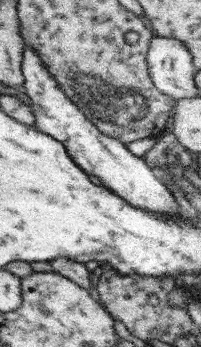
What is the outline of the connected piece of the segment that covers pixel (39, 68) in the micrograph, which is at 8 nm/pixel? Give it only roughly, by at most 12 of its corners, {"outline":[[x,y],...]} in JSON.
{"outline":[[24,52],[23,91],[37,129],[138,209],[176,218],[157,170],[102,133]]}

